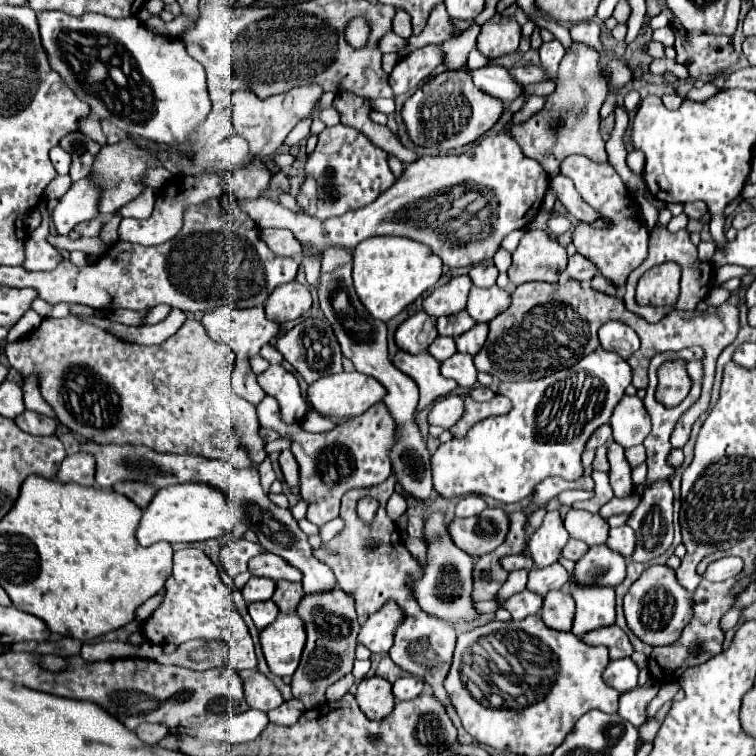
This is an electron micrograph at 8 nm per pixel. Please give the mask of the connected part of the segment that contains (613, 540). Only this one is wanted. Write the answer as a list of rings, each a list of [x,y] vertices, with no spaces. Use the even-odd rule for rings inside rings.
[[[626,524],[620,528],[612,528],[606,542],[608,548],[612,548],[614,552],[620,552],[624,558],[630,558],[634,554],[634,544],[636,544],[634,530]]]

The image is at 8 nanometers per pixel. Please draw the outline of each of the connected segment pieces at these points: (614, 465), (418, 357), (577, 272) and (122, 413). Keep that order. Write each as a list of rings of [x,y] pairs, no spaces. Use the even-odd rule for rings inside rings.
[[[616,442],[608,444],[608,462],[610,462],[610,484],[616,496],[630,496],[634,490],[632,478],[630,478],[630,464],[624,458],[624,448]]]
[[[398,350],[392,364],[398,370],[406,372],[406,376],[410,376],[420,388],[420,402],[418,402],[416,414],[420,414],[440,396],[450,394],[458,386],[454,380],[448,380],[440,374],[440,362],[432,358],[428,352],[408,354],[408,352]]]
[[[580,254],[570,256],[568,268],[566,268],[566,274],[568,274],[570,278],[574,278],[574,280],[578,280],[578,282],[588,282],[588,280],[592,280],[592,276],[594,276],[596,272],[598,272],[596,266],[594,266],[590,260],[586,260],[584,256],[580,256]]]
[[[76,316],[44,318],[34,332],[10,342],[6,356],[22,378],[34,376],[38,380],[42,398],[54,408],[64,426],[94,442],[148,446],[170,454],[200,454],[210,460],[228,460],[238,446],[234,436],[230,444],[232,418],[227,406],[234,394],[231,385],[234,352],[224,344],[212,342],[198,320],[186,320],[174,336],[158,346],[138,346],[118,340],[108,330],[82,322]]]

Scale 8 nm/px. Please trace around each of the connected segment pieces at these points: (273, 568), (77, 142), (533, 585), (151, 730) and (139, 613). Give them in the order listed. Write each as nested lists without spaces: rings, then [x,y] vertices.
[[[264,552],[264,556],[250,558],[248,570],[254,576],[266,576],[266,578],[272,578],[272,580],[282,580],[282,578],[292,580],[292,582],[302,580],[302,574],[294,566],[286,564],[286,560],[282,560],[280,556],[274,556],[270,552]]]
[[[70,132],[60,140],[60,146],[72,154],[72,164],[70,164],[70,178],[72,182],[84,178],[90,174],[90,168],[94,164],[96,154],[100,152],[100,144],[84,136],[82,132]]]
[[[558,562],[546,568],[532,568],[528,574],[528,590],[538,594],[538,596],[546,596],[550,590],[558,590],[568,582],[568,572],[564,566],[560,566]]]
[[[140,724],[138,730],[134,730],[138,734],[140,740],[144,740],[146,744],[158,744],[158,740],[162,740],[168,734],[168,728],[162,724]]]
[[[156,594],[156,596],[152,596],[150,600],[146,600],[146,602],[136,610],[136,620],[138,620],[138,622],[144,622],[144,620],[156,610],[156,606],[160,604],[160,600],[162,600],[162,594]]]

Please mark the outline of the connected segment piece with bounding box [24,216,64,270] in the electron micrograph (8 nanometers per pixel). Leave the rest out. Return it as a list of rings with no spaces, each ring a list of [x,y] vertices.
[[[44,216],[40,228],[28,234],[26,238],[26,270],[54,270],[64,258],[62,254],[48,244],[48,216]]]

